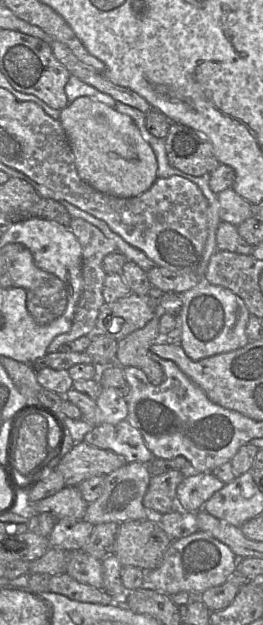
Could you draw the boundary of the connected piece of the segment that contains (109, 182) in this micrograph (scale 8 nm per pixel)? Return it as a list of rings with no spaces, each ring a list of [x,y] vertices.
[[[82,96],[60,111],[59,121],[72,147],[78,175],[97,191],[132,198],[149,190],[157,180],[156,156],[128,115]]]

